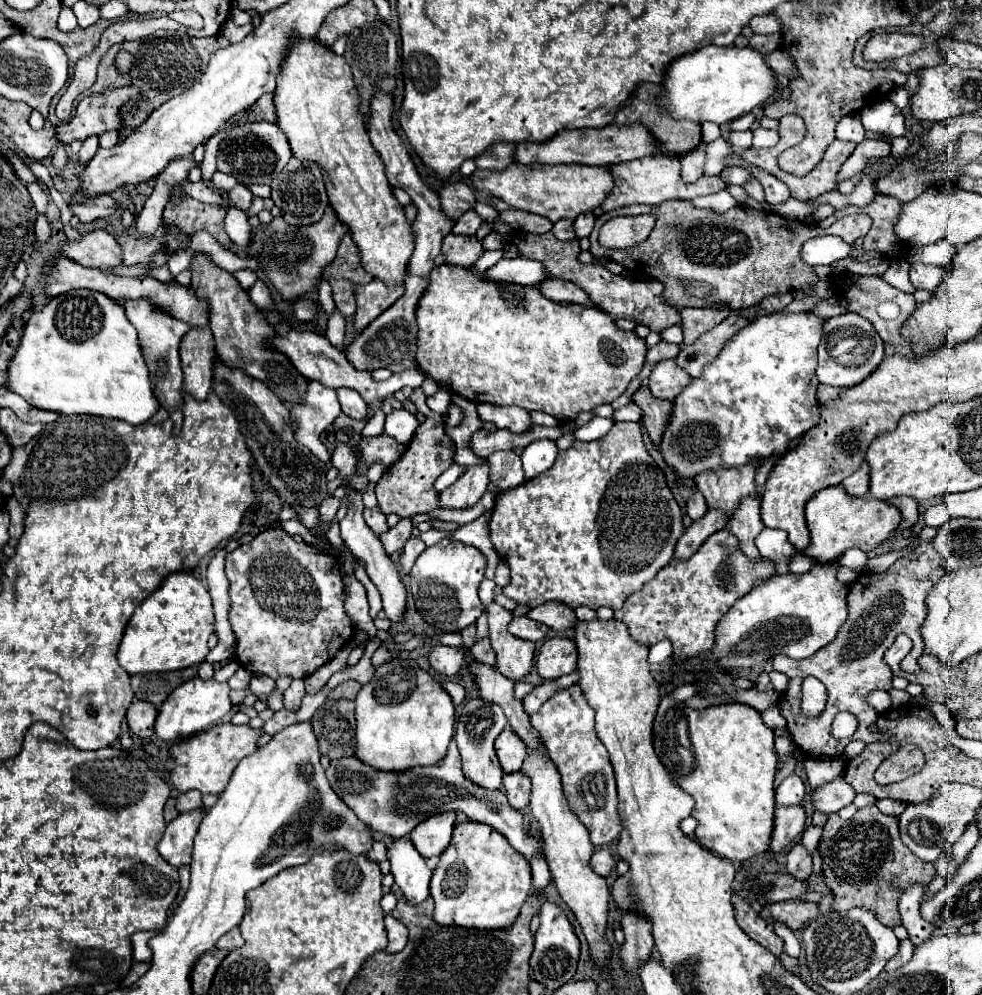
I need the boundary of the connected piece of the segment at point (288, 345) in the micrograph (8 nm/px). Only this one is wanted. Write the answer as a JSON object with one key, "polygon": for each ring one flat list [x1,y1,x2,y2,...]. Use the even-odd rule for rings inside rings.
{"polygon":[[289,330,287,334,275,334,275,338,271,338,271,348,277,348,279,352,283,352,291,364,297,368,297,372,301,376,305,376,307,380,317,380,329,388,339,388,339,386,349,386,355,388,365,402,373,402,375,398,383,398,387,394,393,394,397,390,401,390,403,386,411,386,411,388,419,388,421,382,425,380,423,372,419,368,409,368,403,370,399,374,393,374,389,380,385,382,375,382,371,378,369,372,361,372,355,370,349,360,345,358,343,352,339,352,335,346,331,346,331,342,325,336,319,336,317,332,297,332,297,330]]}

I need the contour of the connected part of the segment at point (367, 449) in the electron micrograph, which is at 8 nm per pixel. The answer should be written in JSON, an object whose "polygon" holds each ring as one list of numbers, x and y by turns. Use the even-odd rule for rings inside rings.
{"polygon":[[383,432,379,436,361,436,357,448,361,450,361,456,367,466,381,462,385,468,389,468,399,460,399,456,405,452,409,444,411,442,397,442,395,438]]}

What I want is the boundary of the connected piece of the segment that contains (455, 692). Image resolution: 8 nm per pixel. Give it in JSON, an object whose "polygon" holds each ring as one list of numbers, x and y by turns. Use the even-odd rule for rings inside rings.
{"polygon":[[441,680,441,684,443,684,443,686,449,690,454,706,458,706,464,702,466,692,462,686,456,683,447,682,447,680]]}

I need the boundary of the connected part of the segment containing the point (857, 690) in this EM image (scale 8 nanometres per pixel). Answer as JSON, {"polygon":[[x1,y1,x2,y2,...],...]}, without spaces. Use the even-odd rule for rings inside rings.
{"polygon":[[923,542,917,546,917,550,905,558,899,558,889,570,881,574,869,574,863,572,851,586,849,586,849,618,839,628,837,638,817,650,813,656,803,660,793,660,785,654,779,654,773,658,773,668,787,674,791,678,789,688,781,696,781,714,791,722,789,732,793,742,801,748,802,752,813,758,840,757,844,754,845,747,855,740,863,740,865,744,885,740,887,736,881,730,871,730,871,726,877,720,877,712,867,704,867,694,871,690,891,690,891,668,887,662,883,662,883,654,889,650,897,634,907,634,913,642,913,648,917,648,918,656,924,652,924,642,921,638,921,626,927,616,927,596,933,590,937,582,937,574,945,574,947,566,945,560,935,552,931,542],[807,676,815,676,827,686,829,698,823,714,819,718,805,718,799,714,799,702,801,702,801,682],[837,712,853,712,859,718,859,730,851,736,835,740,829,734,831,722]]}

